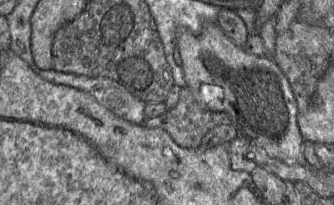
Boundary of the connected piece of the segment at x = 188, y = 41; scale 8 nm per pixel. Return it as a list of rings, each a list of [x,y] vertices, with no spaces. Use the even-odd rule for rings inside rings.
[[[216,22],[206,24],[199,34],[180,29],[175,38],[173,55],[176,64],[183,70],[186,86],[191,89],[195,101],[201,108],[227,114],[238,136],[248,138],[253,145],[264,149],[269,156],[285,162],[307,165],[302,152],[305,140],[297,121],[297,102],[286,76],[272,57],[247,53],[234,44]]]

